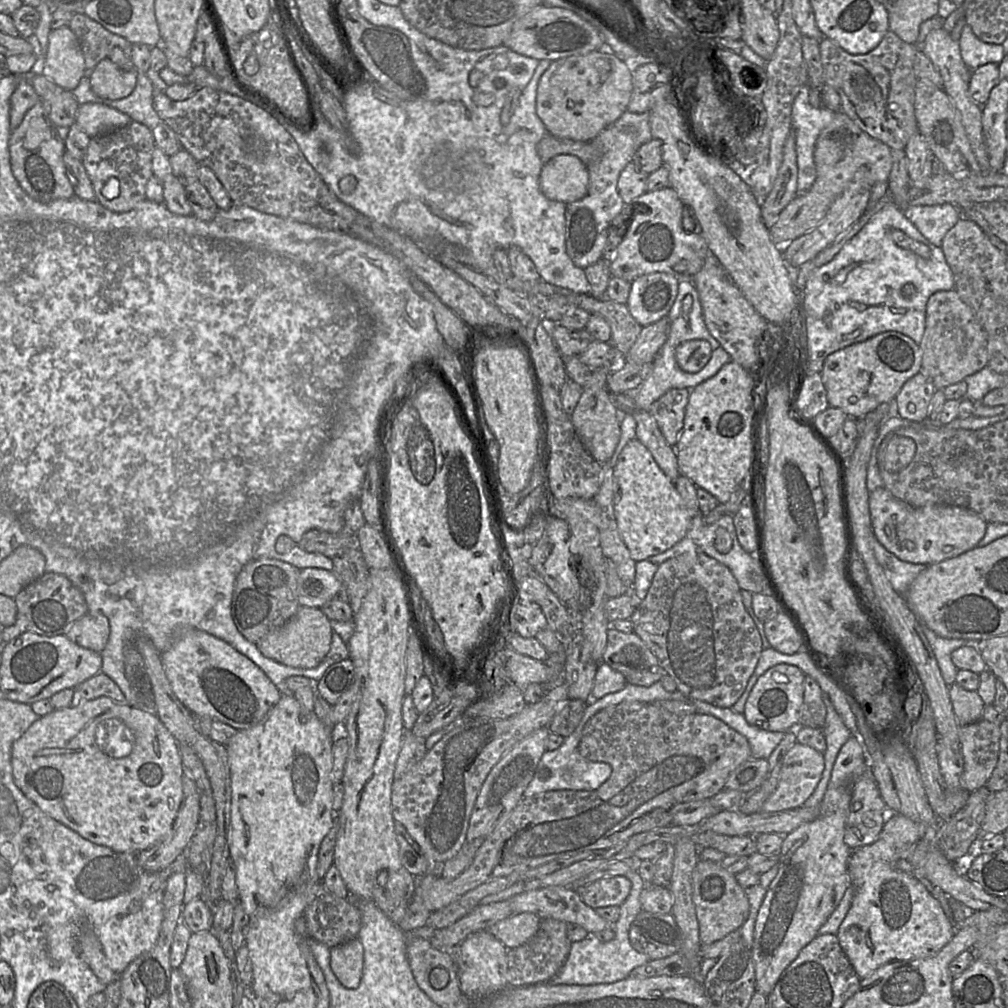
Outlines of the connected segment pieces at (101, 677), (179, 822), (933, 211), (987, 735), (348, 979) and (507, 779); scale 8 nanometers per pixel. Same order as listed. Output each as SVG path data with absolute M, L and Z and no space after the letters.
M101 671L93 677L82 682L74 689L71 706L80 704L99 697L108 697L119 703L125 702L125 696L119 687L107 675Z
M185 773L182 777L182 801L168 836L137 853L141 868L157 872L168 867L187 846L199 821L199 793L195 782Z
M950 203L909 206L901 209L921 234L937 247L942 247L946 233L954 227L963 213Z
M980 719L959 727L964 765L961 788L970 793L986 785L998 760L1000 725Z
M355 937L331 948L330 965L343 986L358 987L364 966L364 950L361 940Z
M542 727L516 743L492 768L481 786L475 801L466 834L468 842L482 842L491 834L499 819L510 812L524 797L524 791L533 779L546 749L548 727Z

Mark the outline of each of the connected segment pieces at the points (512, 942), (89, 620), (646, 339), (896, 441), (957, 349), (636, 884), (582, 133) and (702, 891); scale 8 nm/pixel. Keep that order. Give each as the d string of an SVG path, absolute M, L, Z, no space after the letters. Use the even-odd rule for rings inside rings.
M531 912L513 914L489 930L507 949L518 947L528 941L538 930L541 918Z
M86 613L65 629L72 642L98 653L105 648L109 634L109 621L103 614Z
M668 316L653 324L644 326L624 360L637 364L652 363L657 352L667 340L669 331L670 322Z
M890 432L882 441L880 448L878 450L877 462L880 467L885 467L886 470L891 472L897 472L905 468L909 462L912 460L915 453L915 443L912 439L895 435L893 432Z
M955 289L933 293L926 305L926 322L922 339L919 343L922 352L920 372L928 376L935 389L943 389L960 382L988 364L987 335L974 316L972 309L964 303Z
M637 862L635 867L627 874L626 876L631 882L631 890L626 898L626 900L620 906L620 917L612 924L615 930L615 937L608 942L602 942L597 939L596 936L588 936L582 940L572 942L569 955L559 970L559 972L549 980L552 984L566 984L566 985L592 985L592 984L605 984L605 983L613 983L619 980L623 980L629 977L631 971L636 967L646 964L651 959L648 955L644 953L640 953L633 948L629 938L629 930L632 922L638 915L638 913L643 910L640 902L640 895L642 890L646 886L646 882L641 878L638 870L637 870Z
M597 50L552 61L537 89L537 114L547 131L557 138L593 140L626 111L633 92L628 66L609 50Z
M699 859L692 873L693 902L699 923L701 944L711 945L741 928L749 915L749 900L735 875L719 862Z

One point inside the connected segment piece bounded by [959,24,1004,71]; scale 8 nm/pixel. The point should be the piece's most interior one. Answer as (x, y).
(974, 52)

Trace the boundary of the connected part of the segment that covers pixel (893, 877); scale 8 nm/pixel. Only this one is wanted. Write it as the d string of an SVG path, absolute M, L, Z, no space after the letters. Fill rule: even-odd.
M890 811L890 817L884 823L878 839L851 852L847 872L854 897L836 935L861 980L887 963L936 955L956 932L956 927L941 904L922 882L913 874L896 868L899 859L909 861L913 847L924 834L923 824Z

